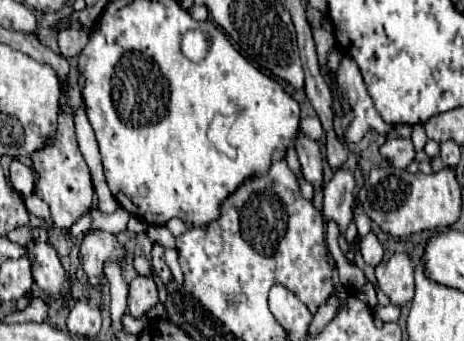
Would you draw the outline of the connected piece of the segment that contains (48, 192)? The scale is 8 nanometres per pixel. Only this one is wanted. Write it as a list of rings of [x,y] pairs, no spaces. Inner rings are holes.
[[[67,103],[61,105],[61,115],[59,115],[59,127],[55,137],[47,147],[41,151],[35,151],[31,155],[33,169],[37,173],[35,177],[35,189],[33,193],[41,197],[49,209],[51,209],[51,221],[57,229],[69,229],[77,219],[81,219],[85,213],[91,209],[93,201],[93,183],[89,175],[89,167],[79,151],[75,129],[73,129],[73,111]]]

